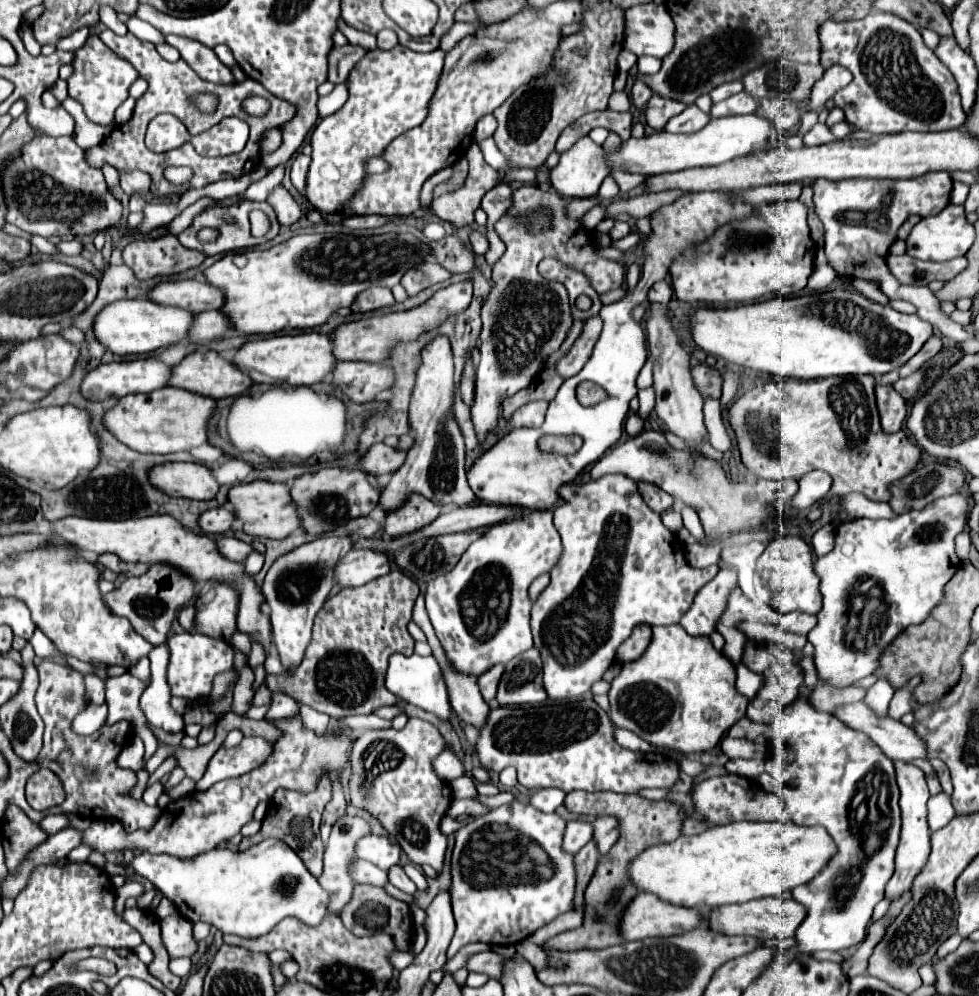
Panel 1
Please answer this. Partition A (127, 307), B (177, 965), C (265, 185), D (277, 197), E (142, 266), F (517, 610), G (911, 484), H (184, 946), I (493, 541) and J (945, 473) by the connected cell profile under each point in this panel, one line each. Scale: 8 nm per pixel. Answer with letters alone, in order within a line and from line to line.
A
B
C
D
E
F I
G J
H

